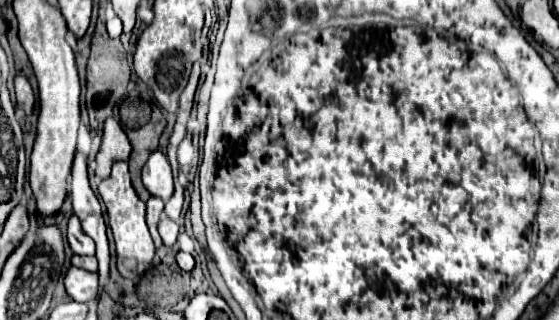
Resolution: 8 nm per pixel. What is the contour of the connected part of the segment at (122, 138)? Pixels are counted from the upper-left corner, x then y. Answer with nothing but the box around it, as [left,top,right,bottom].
[95,118,131,178]

